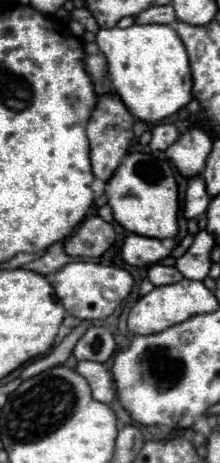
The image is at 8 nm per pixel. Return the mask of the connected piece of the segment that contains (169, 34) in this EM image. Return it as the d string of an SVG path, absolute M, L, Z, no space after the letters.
M136 23L126 29L120 29L120 27L100 29L96 33L96 43L108 59L108 73L116 93L122 97L124 105L136 119L146 123L158 123L174 115L176 111L180 111L192 99L192 73L188 65L188 55L180 37L170 25L138 25Z

